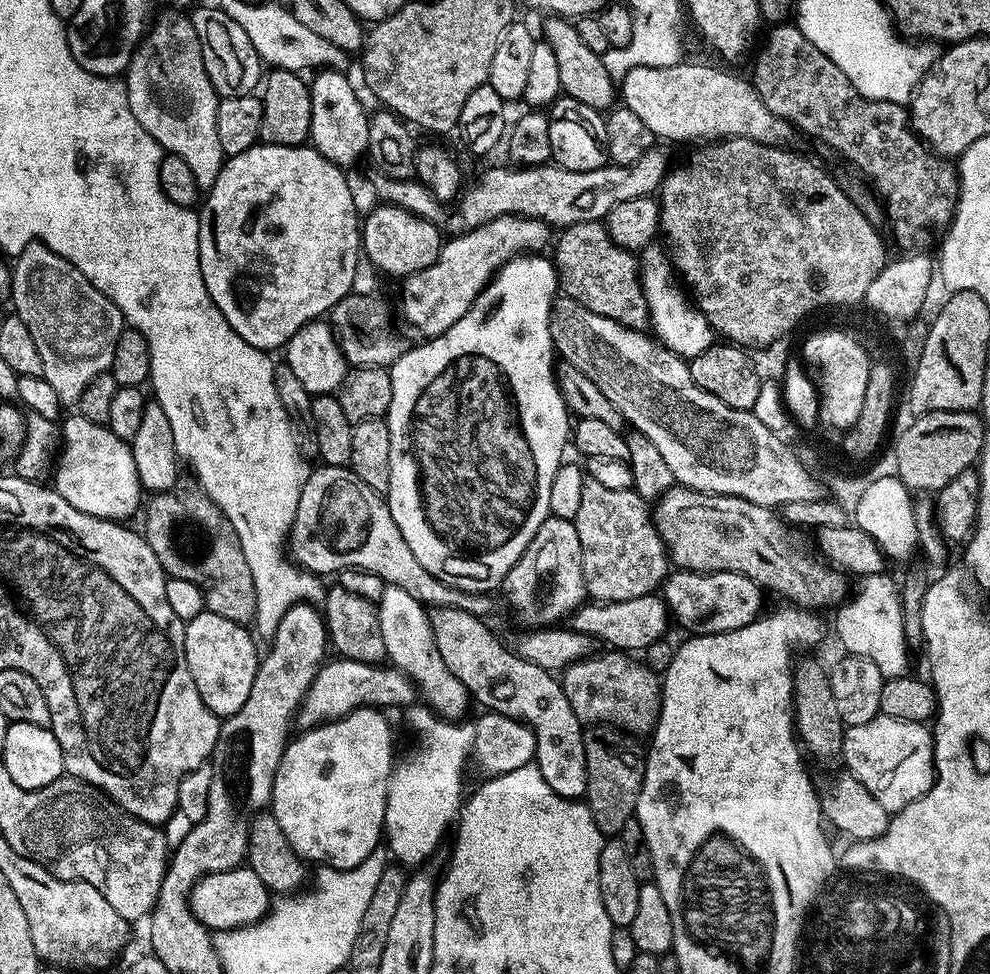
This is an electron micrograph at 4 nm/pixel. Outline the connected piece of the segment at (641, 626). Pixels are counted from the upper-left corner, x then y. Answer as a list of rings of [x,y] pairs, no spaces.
[[[659,595],[630,598],[626,602],[585,602],[571,613],[570,626],[582,634],[594,637],[601,645],[629,654],[639,653],[656,640],[665,639],[670,613]]]

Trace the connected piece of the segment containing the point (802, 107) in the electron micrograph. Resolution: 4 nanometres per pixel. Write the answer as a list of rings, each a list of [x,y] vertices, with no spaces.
[[[780,22],[768,32],[756,65],[752,68],[750,83],[762,98],[766,110],[791,124],[797,133],[805,132],[816,140],[821,140],[828,148],[833,148],[844,160],[849,160],[866,179],[872,180],[880,188],[880,196],[888,207],[888,220],[901,242],[908,244],[916,228],[936,228],[947,225],[955,211],[958,176],[947,159],[941,158],[922,143],[910,127],[910,116],[905,105],[871,100],[854,90],[850,78],[814,46],[792,22]]]

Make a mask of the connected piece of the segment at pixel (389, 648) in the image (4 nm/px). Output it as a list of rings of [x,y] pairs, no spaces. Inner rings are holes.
[[[387,585],[378,601],[378,622],[382,626],[382,642],[386,646],[386,657],[391,667],[401,668],[416,685],[423,703],[436,713],[437,717],[459,721],[460,716],[468,708],[470,695],[462,684],[447,669],[442,660],[438,646],[432,637],[431,622],[425,605],[418,598],[406,594],[406,590],[398,590],[398,586]]]

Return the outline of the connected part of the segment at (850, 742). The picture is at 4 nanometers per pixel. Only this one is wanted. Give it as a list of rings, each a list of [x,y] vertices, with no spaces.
[[[876,715],[872,720],[862,725],[849,726],[845,729],[842,748],[842,760],[845,761],[848,768],[847,771],[856,778],[856,780],[862,782],[866,790],[870,791],[871,796],[883,809],[889,814],[895,814],[901,811],[905,805],[910,801],[916,801],[918,797],[922,797],[932,788],[932,784],[935,780],[935,764],[933,762],[933,750],[932,750],[932,734],[931,729],[925,724],[916,722],[908,722],[905,719],[890,718],[889,715]]]

